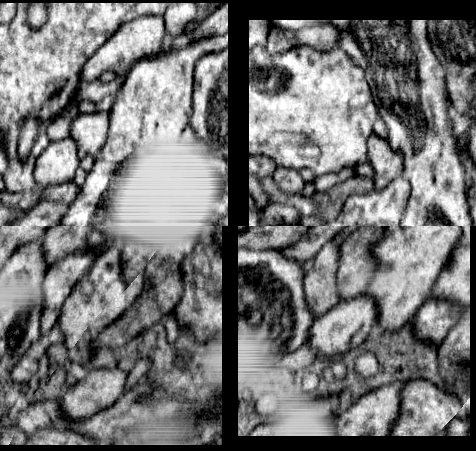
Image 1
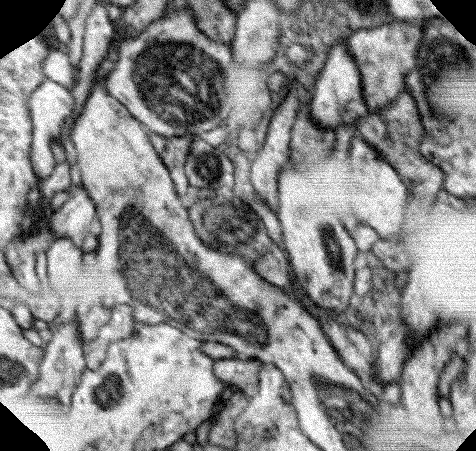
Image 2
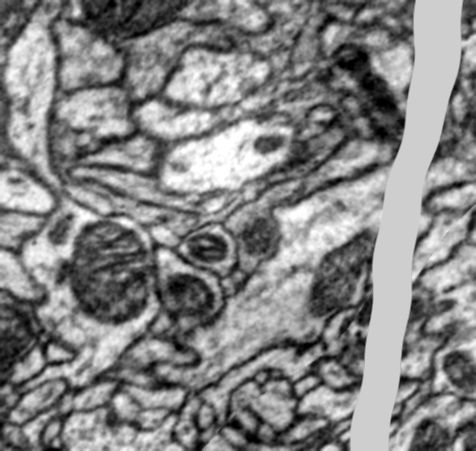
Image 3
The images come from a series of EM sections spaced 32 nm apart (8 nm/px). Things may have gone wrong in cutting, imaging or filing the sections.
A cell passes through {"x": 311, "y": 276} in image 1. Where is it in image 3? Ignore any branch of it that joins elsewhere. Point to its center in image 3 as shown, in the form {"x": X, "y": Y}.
{"x": 7, "y": 229}

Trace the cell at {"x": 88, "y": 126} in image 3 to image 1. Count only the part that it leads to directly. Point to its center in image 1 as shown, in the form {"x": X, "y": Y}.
{"x": 365, "y": 426}

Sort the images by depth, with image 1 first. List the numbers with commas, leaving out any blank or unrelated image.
1, 2, 3

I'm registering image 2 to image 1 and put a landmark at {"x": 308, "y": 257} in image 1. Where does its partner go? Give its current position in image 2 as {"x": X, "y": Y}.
{"x": 182, "y": 7}

